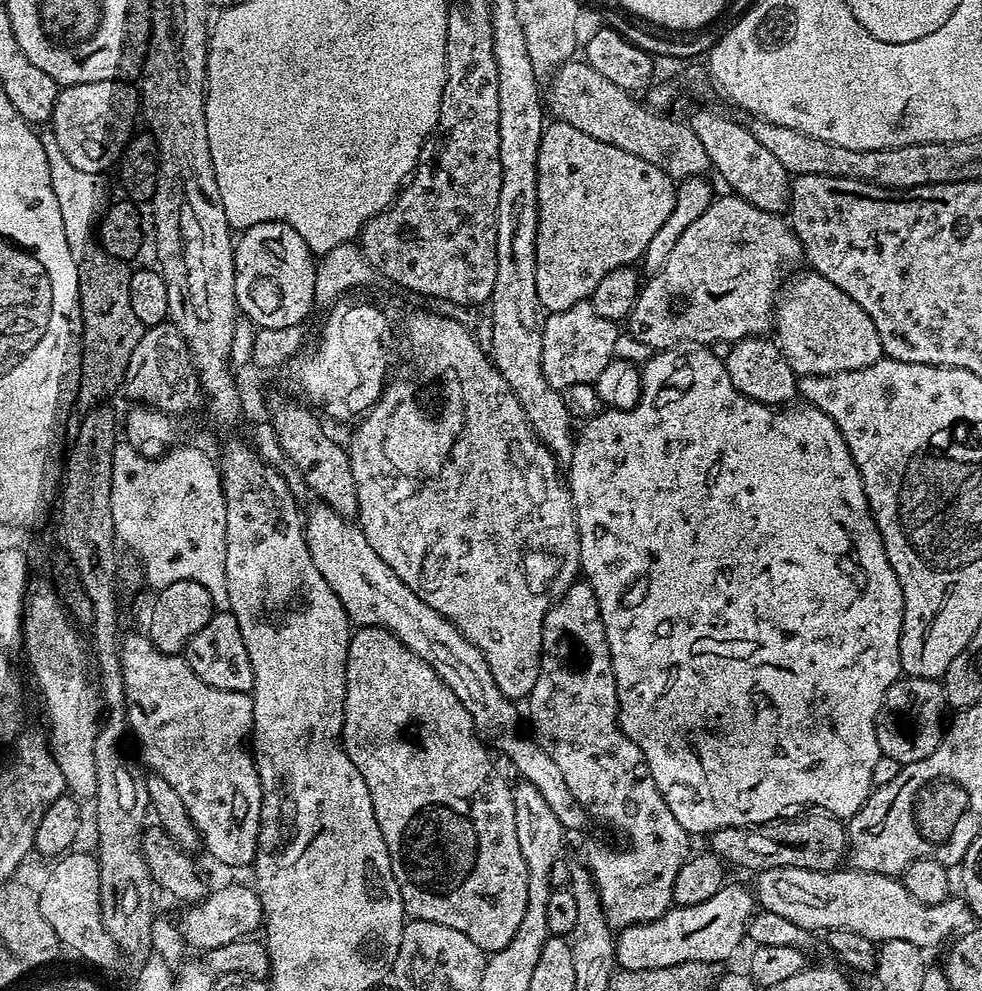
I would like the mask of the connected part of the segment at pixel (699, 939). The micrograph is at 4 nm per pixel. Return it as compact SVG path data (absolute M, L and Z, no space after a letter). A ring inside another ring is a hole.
M725 883L723 888L718 890L718 894L714 894L714 898L710 898L706 902L698 902L694 906L673 906L658 917L657 920L651 920L645 924L632 924L629 928L619 929L618 935L615 937L616 942L616 963L625 972L633 972L634 970L658 970L666 966L678 966L686 962L702 962L703 964L719 965L720 960L728 960L740 948L740 943L745 943L748 924L752 921L754 913L757 911L758 901L751 891L748 892L740 884Z

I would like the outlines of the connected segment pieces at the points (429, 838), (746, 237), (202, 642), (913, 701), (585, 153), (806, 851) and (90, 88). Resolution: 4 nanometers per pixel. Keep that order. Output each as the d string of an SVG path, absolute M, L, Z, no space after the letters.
M372 620L364 623L368 624L362 625L361 628L359 625L353 631L348 648L344 652L338 744L346 762L350 762L350 766L358 770L358 778L362 778L362 788L366 790L374 822L378 822L378 834L382 838L386 858L396 879L402 910L409 921L438 922L438 926L450 926L450 930L466 934L466 938L470 938L470 942L474 942L474 946L478 946L486 954L502 950L510 944L514 934L518 934L518 926L522 926L522 914L526 914L528 905L526 858L522 858L522 846L518 846L518 833L514 827L512 788L504 781L503 774L492 765L492 760L488 757L489 749L478 735L466 706L458 702L454 690L450 690L450 686L446 686L446 682L442 682L442 678L432 669L423 650L387 621Z
M731 194L723 195L717 195L713 199L711 206L702 214L702 218L698 218L690 226L686 226L686 230L682 230L678 242L674 242L670 254L664 259L662 270L651 273L643 281L634 306L632 307L632 313L628 315L626 321L626 327L628 327L626 328L627 335L638 338L638 342L646 342L646 346L650 346L654 350L675 349L677 346L683 345L680 344L683 340L689 340L687 343L692 346L716 346L712 344L731 346L737 340L745 340L748 336L764 336L767 333L767 328L769 331L773 327L774 301L782 287L782 281L785 279L784 271L791 264L801 263L802 260L800 239L792 231L791 223L783 215L775 212L767 212L766 210L758 210L758 206L750 206L750 202L746 202L741 196L733 196Z
M209 607L203 623L179 645L178 651L191 672L198 674L202 682L222 690L249 691L251 672L247 666L246 650L242 646L242 634L238 634L238 618L234 618L231 608L218 610Z
M904 676L895 680L886 690L880 703L880 712L876 715L880 755L894 758L894 762L903 766L910 762L922 762L922 758L934 754L942 739L944 708L944 685L940 680L917 676Z
M556 120L545 127L542 142L538 146L538 234L536 235L536 269L534 278L538 282L538 302L545 313L570 310L570 306L583 304L591 297L594 286L610 274L610 270L618 270L635 265L643 257L646 246L650 246L650 238L658 234L662 222L670 218L670 210L674 210L677 185L658 166L650 166L650 162L642 162L634 154L626 154L626 150L618 150L618 146L610 146L610 142L598 142L598 138L590 138L590 134L582 134L582 130L574 130L564 120Z
M812 814L801 820L781 818L765 824L726 826L707 837L707 847L725 865L749 868L752 874L771 868L805 868L819 872L835 872L848 854L848 830L843 819L827 814Z
M94 80L65 85L53 99L50 127L58 148L71 165L83 171L111 167L122 144L135 129L138 120L137 92L127 81Z

